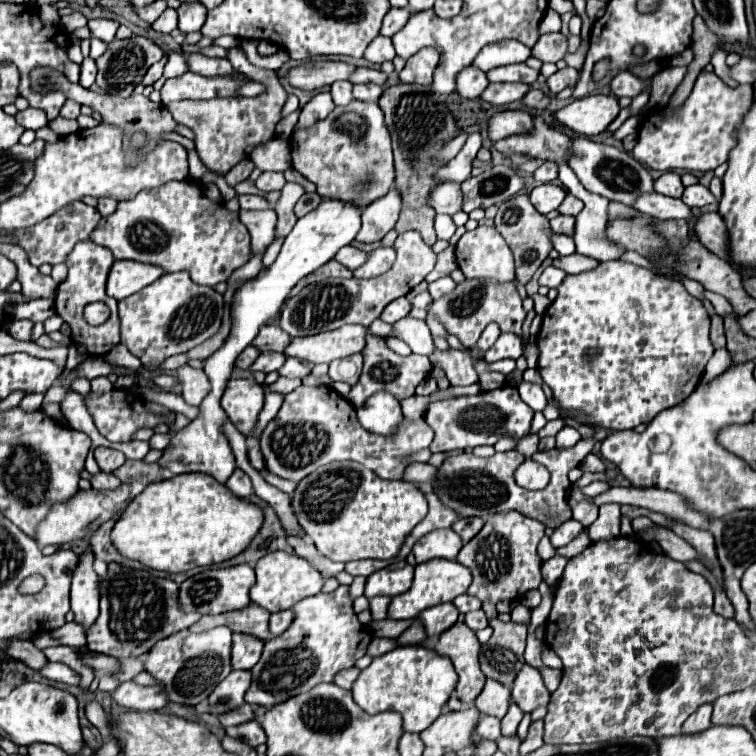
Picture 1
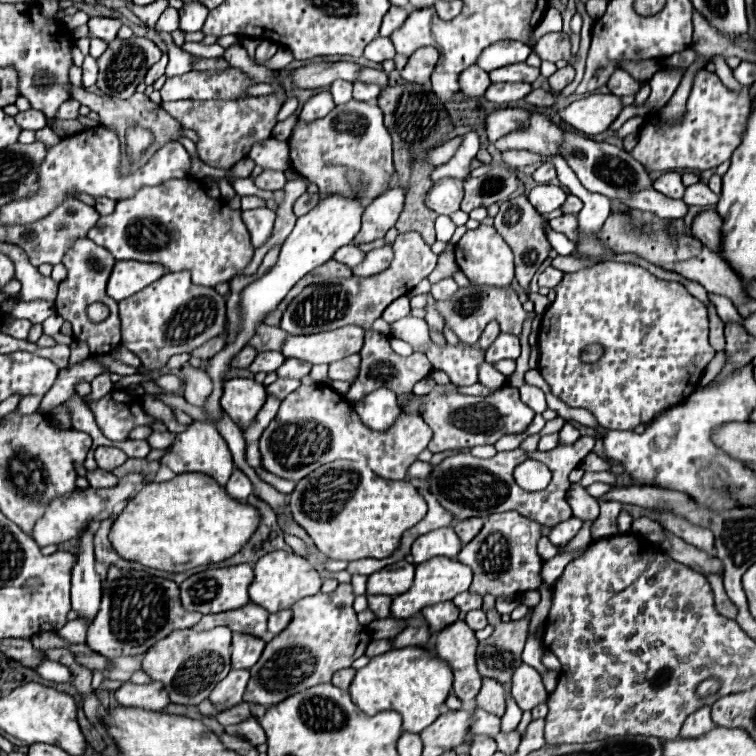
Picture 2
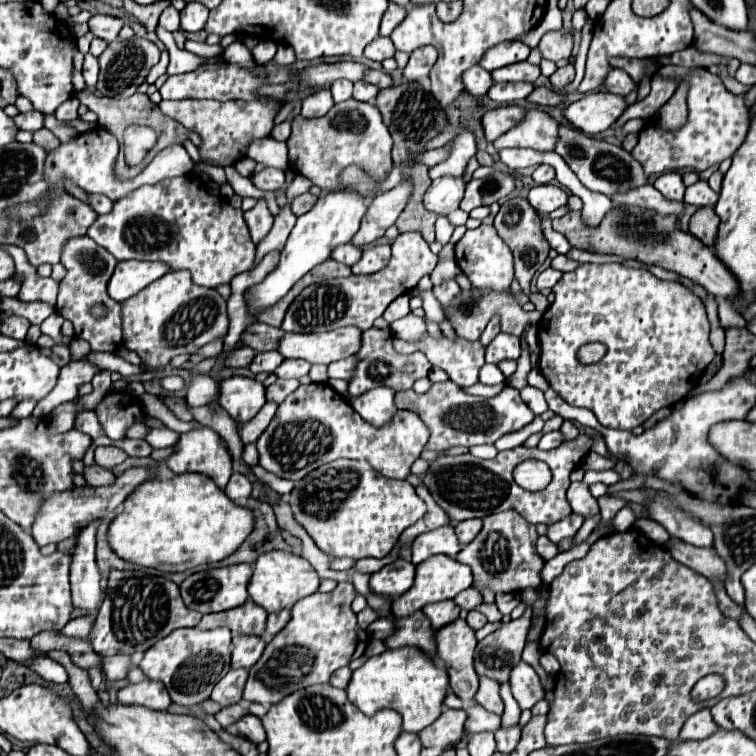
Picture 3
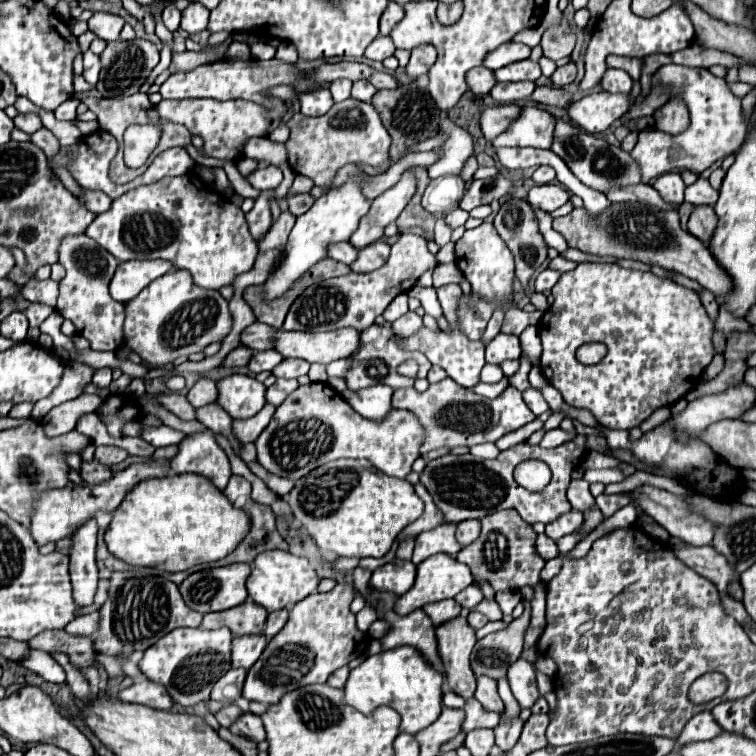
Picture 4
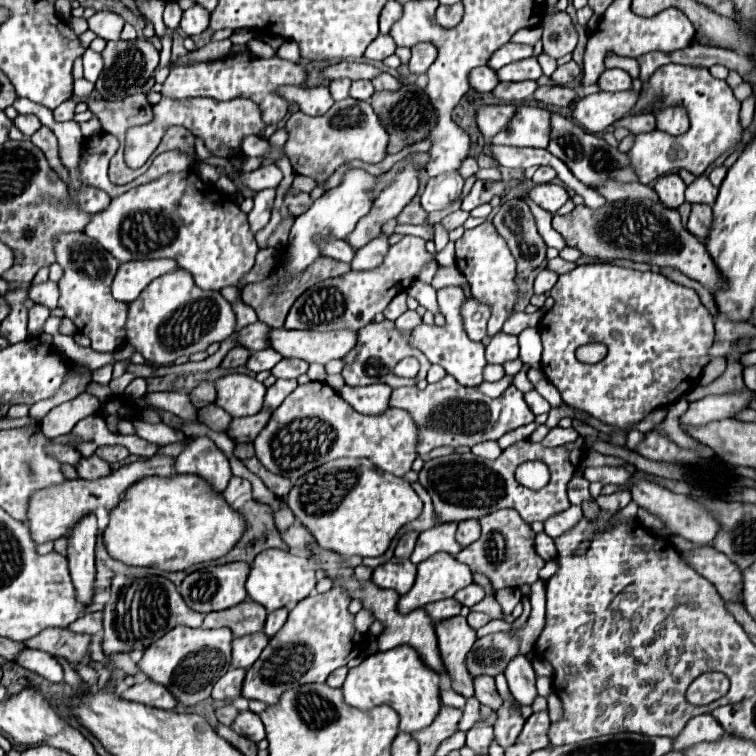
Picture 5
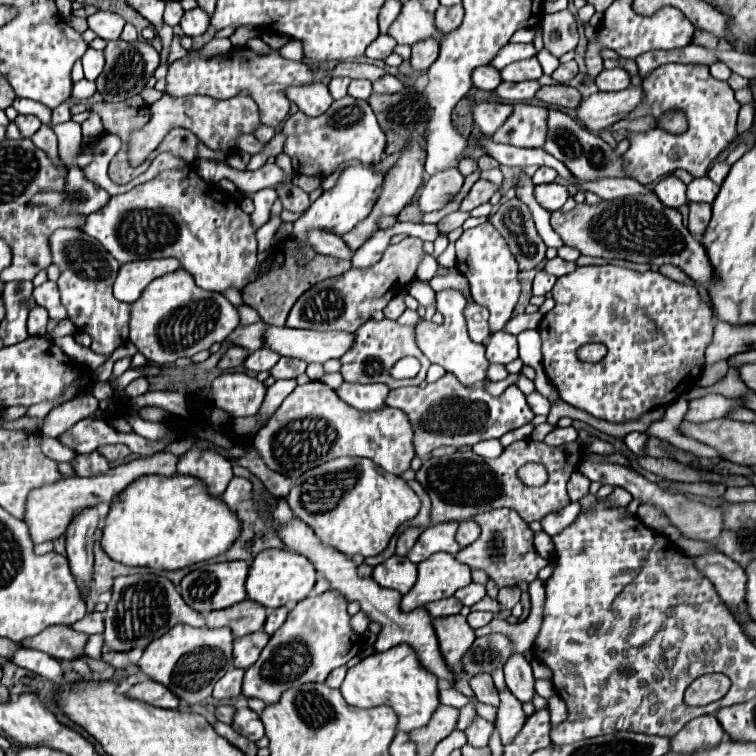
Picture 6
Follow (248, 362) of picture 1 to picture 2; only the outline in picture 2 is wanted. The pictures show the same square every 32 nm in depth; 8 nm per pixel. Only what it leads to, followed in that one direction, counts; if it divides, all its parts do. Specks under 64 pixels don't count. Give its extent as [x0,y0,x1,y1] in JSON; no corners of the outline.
[232,348,258,368]

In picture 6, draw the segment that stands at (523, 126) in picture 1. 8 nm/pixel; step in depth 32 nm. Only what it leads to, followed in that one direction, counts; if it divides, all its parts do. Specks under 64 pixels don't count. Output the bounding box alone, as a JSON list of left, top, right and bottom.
[474,102,512,138]

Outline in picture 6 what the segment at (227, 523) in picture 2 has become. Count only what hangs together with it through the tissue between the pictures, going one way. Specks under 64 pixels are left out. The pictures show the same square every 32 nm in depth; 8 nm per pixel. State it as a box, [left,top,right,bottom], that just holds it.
[102,476,240,570]

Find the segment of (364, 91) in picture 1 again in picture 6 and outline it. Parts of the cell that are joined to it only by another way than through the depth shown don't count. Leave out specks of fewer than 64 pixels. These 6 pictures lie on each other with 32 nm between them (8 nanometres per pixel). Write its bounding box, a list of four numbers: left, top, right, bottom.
[348,80,372,100]

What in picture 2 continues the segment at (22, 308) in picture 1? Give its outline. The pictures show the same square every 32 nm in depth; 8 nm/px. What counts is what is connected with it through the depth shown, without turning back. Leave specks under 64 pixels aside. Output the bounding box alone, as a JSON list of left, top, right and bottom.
[1,300,56,324]

